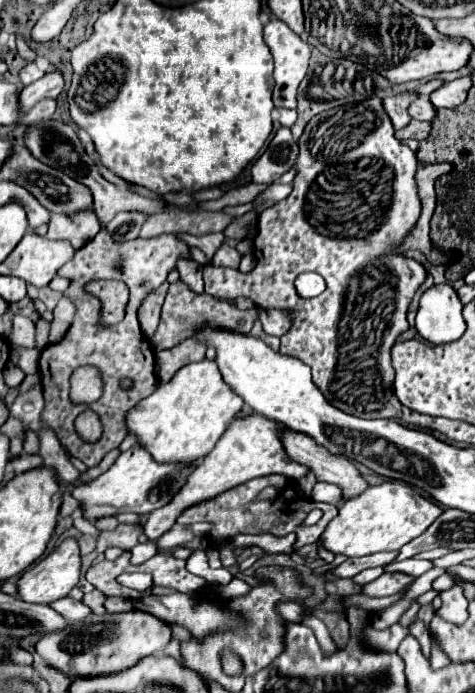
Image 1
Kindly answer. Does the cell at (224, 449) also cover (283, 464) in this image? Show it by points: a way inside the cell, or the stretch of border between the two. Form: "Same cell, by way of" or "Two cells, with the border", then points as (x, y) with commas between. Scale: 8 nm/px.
Same cell, by way of (252, 458)

